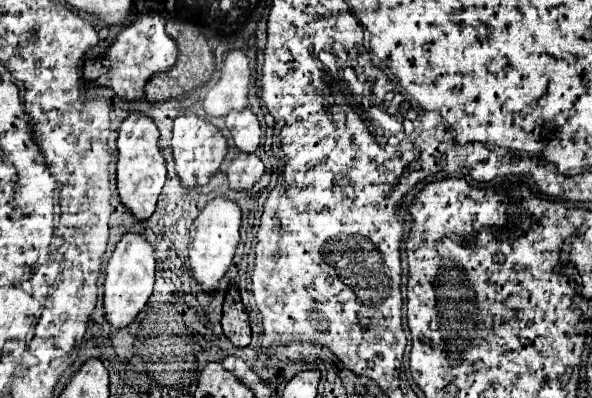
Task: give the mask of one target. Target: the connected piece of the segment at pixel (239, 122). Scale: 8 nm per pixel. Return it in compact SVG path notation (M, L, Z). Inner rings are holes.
M250 109L232 111L226 117L226 129L232 133L234 145L240 153L254 153L260 145L260 123Z

